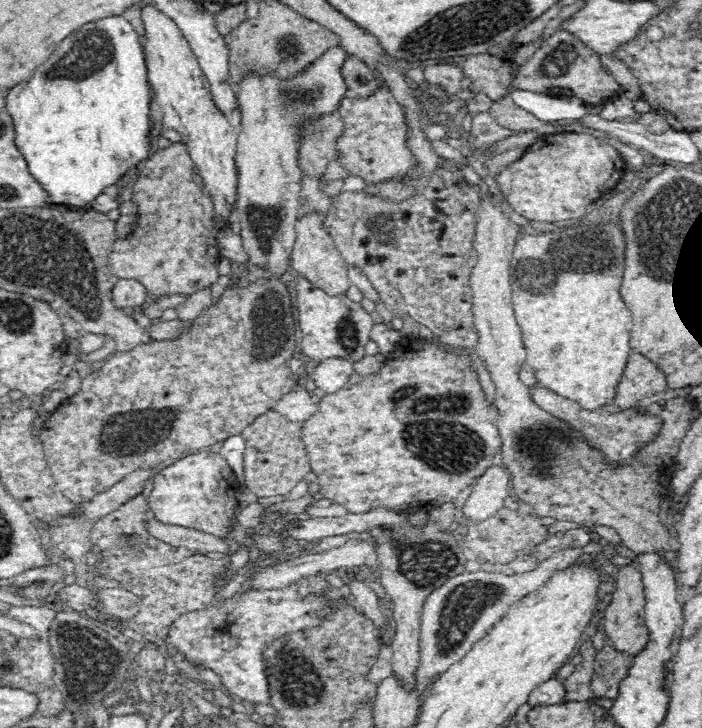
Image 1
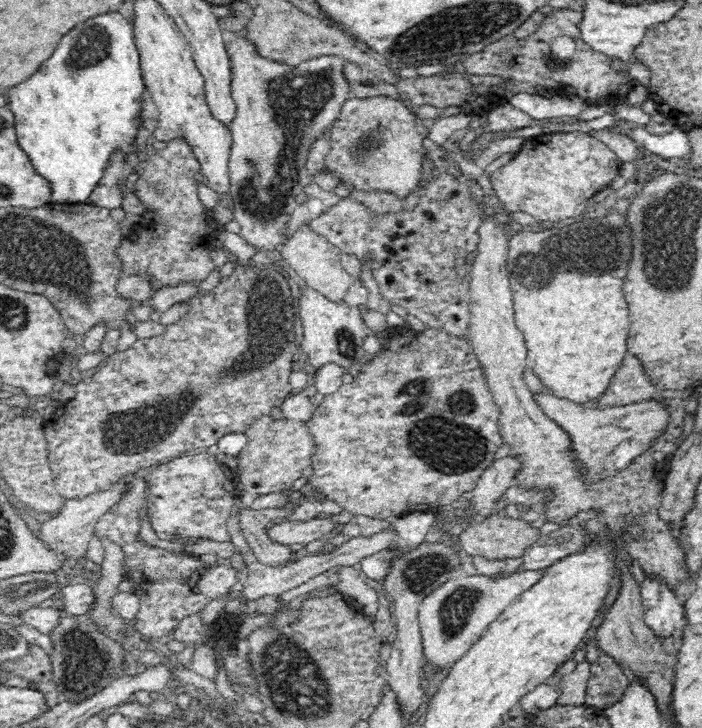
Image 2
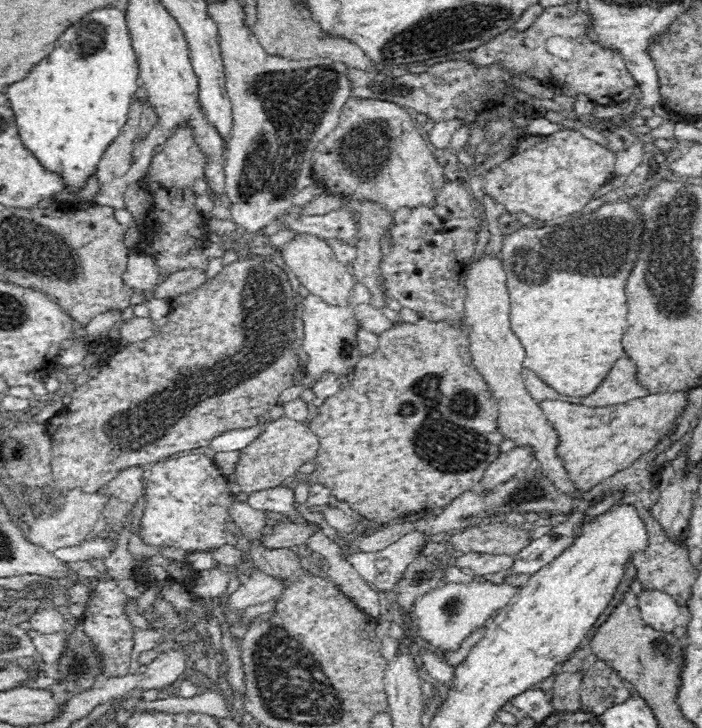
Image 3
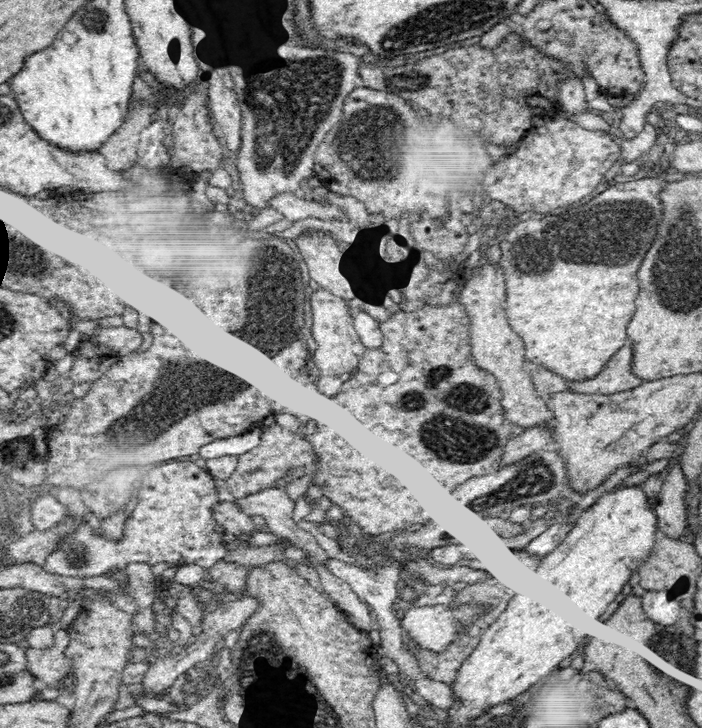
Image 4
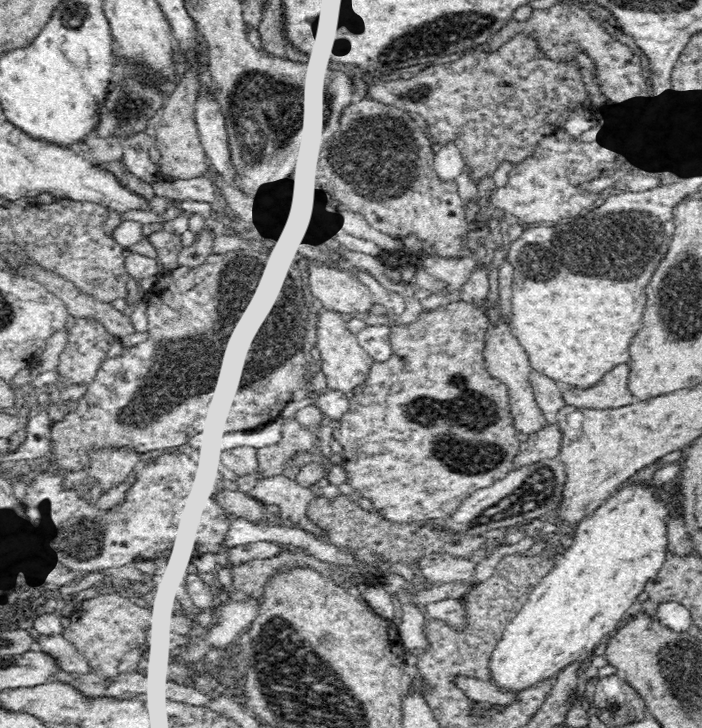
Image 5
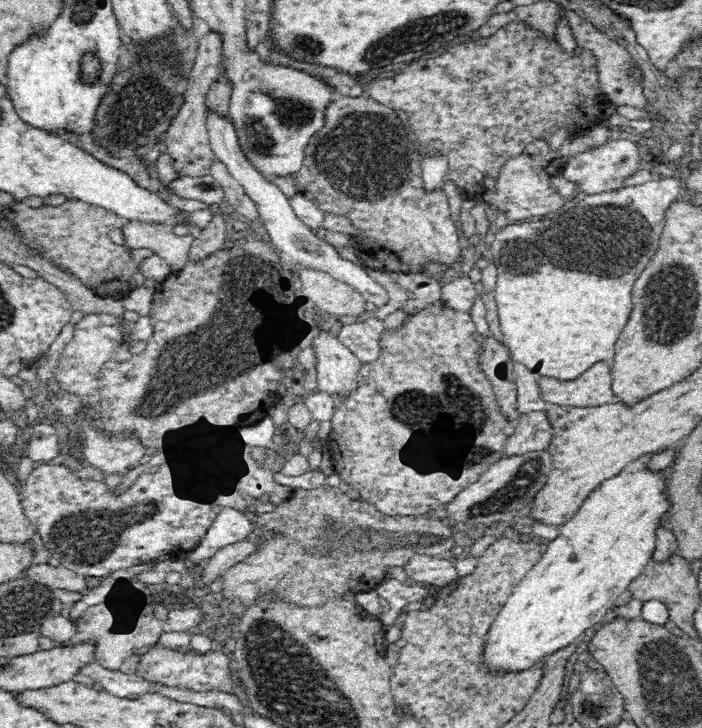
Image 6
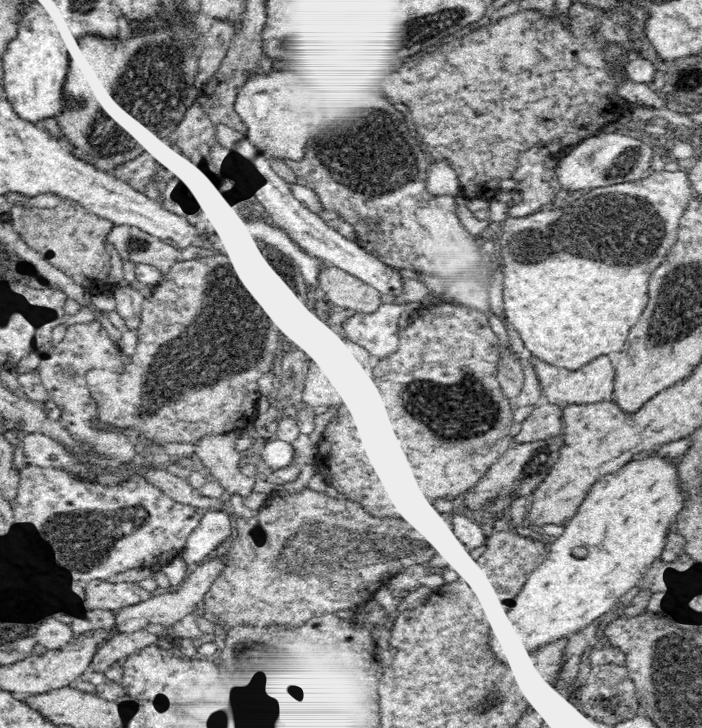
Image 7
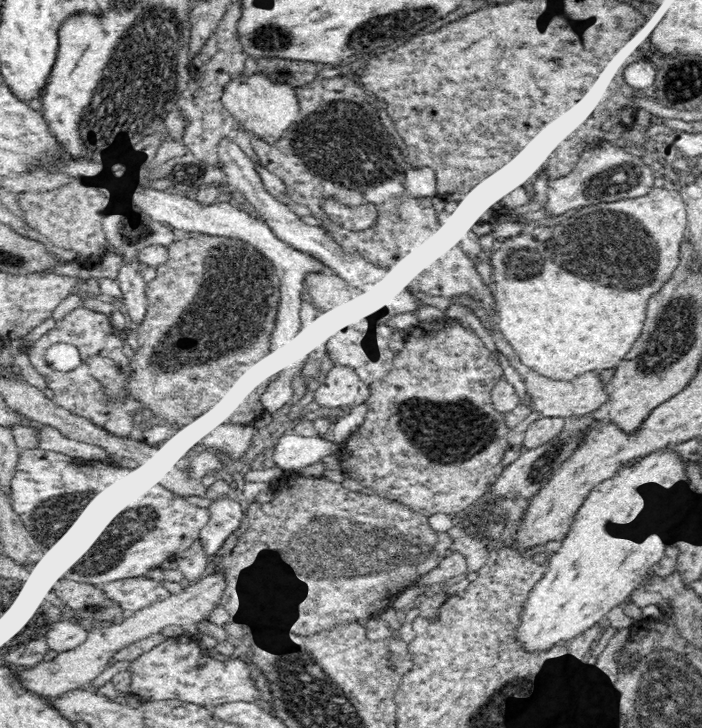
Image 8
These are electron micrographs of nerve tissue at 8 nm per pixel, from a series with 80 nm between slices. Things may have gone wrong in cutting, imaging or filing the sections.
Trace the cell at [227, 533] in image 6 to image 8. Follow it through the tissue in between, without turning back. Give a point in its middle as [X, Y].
[225, 515]

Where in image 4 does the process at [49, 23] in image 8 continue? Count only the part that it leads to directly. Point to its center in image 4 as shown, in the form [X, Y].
[74, 96]

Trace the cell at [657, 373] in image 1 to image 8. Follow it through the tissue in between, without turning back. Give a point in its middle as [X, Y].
[580, 399]

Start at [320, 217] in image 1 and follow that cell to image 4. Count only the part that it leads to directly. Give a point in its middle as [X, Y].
[330, 268]

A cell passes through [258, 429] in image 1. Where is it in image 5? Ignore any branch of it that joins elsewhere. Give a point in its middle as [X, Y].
[272, 461]

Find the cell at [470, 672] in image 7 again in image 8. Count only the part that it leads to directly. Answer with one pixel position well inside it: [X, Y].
[471, 695]

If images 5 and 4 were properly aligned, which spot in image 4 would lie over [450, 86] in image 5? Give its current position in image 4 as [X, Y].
[446, 74]

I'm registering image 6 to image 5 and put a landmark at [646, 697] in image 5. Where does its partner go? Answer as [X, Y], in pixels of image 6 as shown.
[628, 693]

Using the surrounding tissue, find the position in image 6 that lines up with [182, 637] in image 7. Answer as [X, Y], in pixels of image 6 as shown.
[194, 628]

